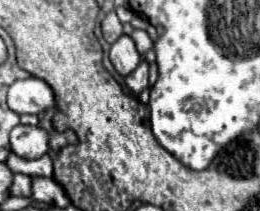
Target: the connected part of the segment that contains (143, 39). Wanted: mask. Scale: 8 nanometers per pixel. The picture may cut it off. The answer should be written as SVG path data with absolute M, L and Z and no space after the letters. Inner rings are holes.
M134 29L131 37L134 38L136 48L138 48L138 52L140 52L140 54L144 54L146 50L150 50L150 48L152 48L152 40L150 40L150 36L148 36L146 31Z

